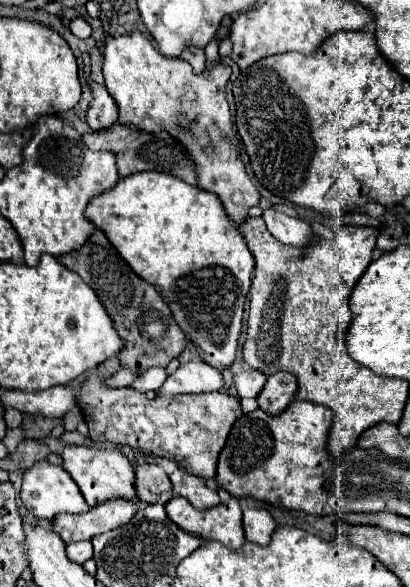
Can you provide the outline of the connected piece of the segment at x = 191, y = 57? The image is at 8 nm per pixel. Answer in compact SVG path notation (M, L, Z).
M188 50L184 52L184 58L190 62L190 66L194 68L196 74L202 74L206 68L206 58L204 58L204 50Z

